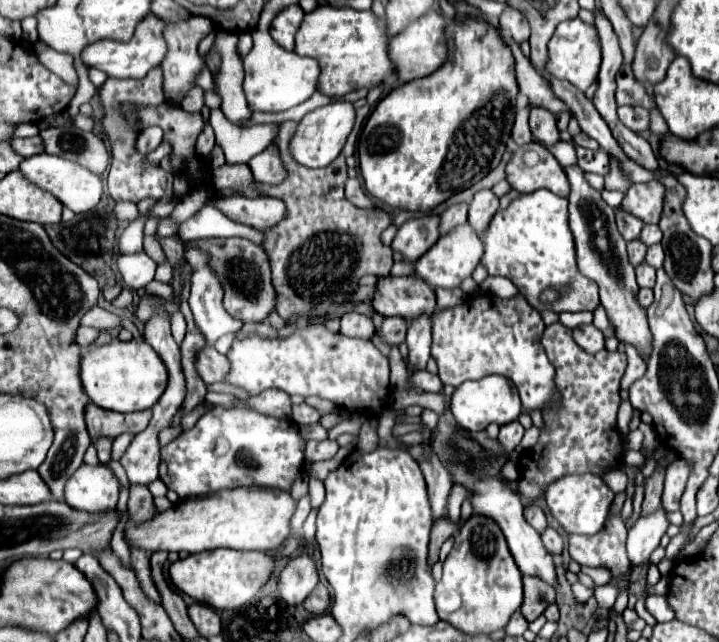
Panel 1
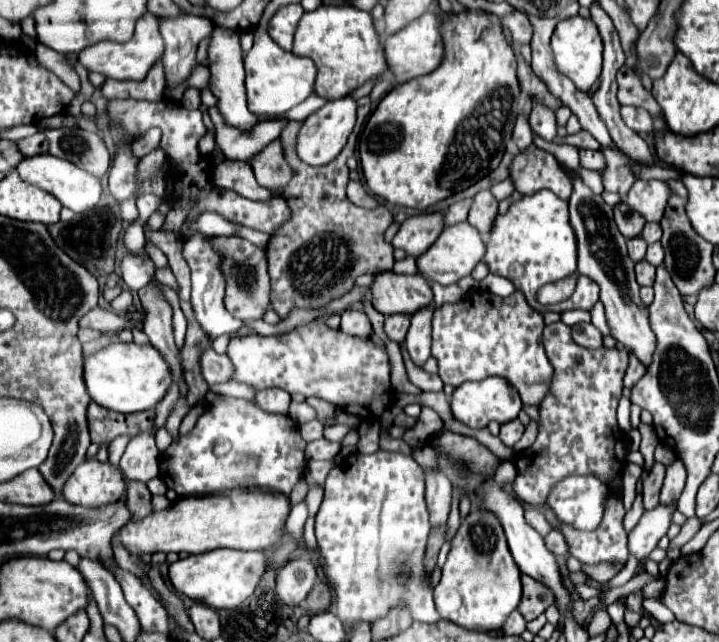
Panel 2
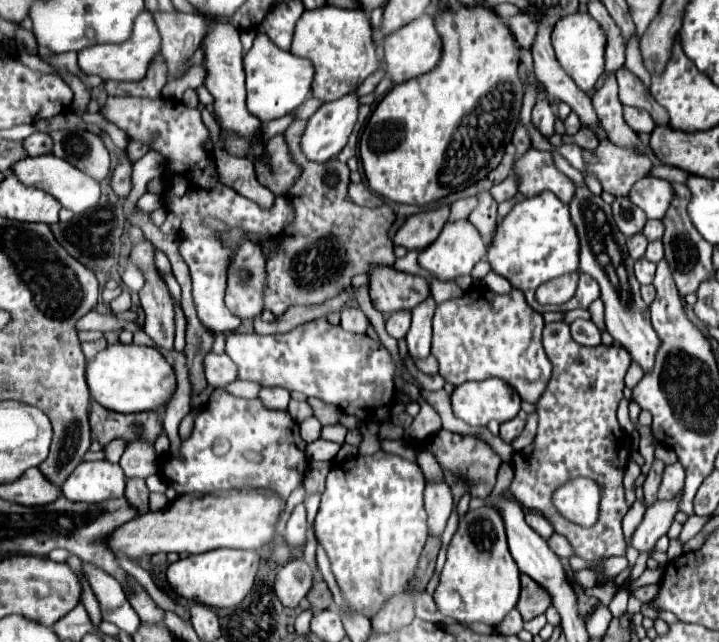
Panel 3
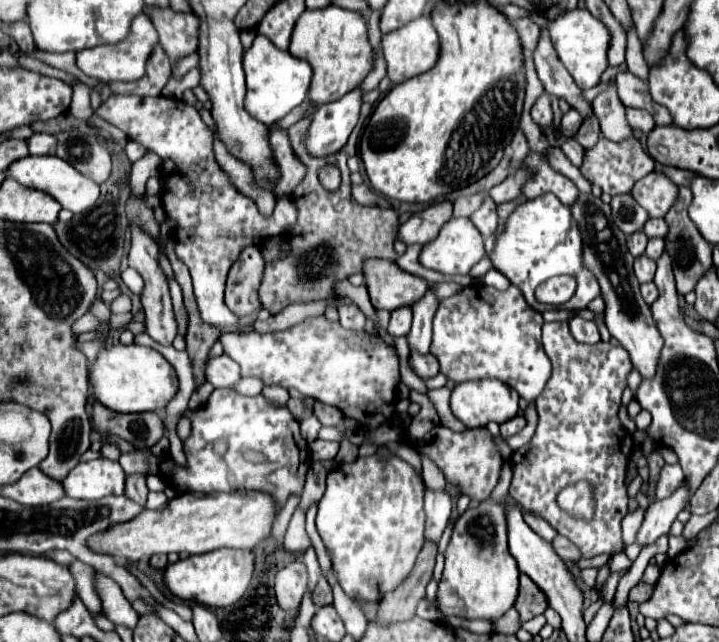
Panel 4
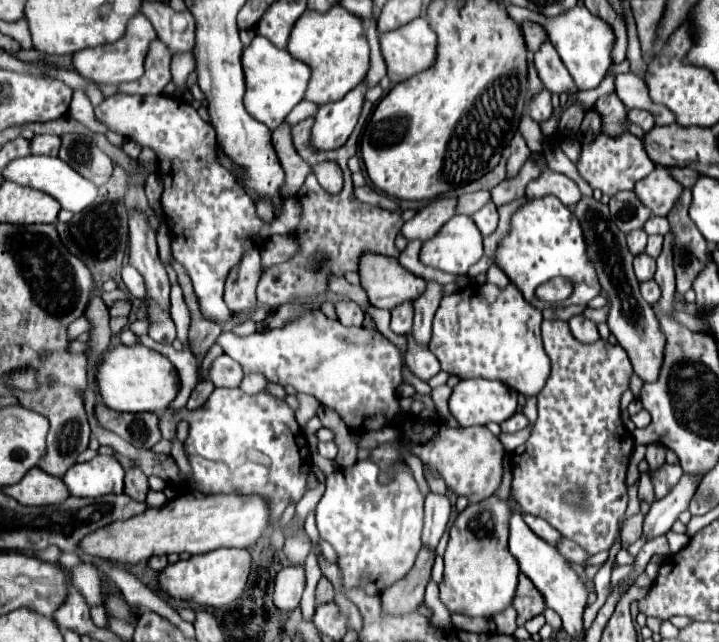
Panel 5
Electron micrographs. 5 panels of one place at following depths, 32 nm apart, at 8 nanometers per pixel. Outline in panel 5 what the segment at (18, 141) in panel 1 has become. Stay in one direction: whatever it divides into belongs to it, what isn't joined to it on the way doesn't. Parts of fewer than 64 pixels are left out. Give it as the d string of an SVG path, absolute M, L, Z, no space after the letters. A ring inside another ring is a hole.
M36 134L30 140L30 148L32 148L32 154L56 156L58 148L60 148L60 138L58 136L50 136L50 134Z

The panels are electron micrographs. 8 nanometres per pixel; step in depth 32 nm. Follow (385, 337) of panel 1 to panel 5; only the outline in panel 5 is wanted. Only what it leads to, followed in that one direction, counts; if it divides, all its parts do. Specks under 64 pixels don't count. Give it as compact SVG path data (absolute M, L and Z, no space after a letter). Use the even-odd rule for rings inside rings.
M400 304L392 310L392 322L390 330L394 334L408 334L412 328L412 304Z

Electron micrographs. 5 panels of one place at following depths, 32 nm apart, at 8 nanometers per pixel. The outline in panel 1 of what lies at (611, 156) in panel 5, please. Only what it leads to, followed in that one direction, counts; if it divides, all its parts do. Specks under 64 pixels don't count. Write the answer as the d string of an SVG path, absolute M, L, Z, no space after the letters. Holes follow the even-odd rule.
M610 158L610 174L606 176L606 188L608 190L622 190L626 192L630 188L630 182L620 174L620 168L616 164L616 160Z

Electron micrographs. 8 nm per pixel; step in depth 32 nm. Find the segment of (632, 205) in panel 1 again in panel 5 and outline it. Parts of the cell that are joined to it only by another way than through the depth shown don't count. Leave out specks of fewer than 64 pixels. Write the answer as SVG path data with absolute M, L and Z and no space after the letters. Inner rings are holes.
M656 166L646 178L636 182L634 194L648 206L652 216L666 216L674 206L676 198L680 198L682 186L670 176L668 168Z

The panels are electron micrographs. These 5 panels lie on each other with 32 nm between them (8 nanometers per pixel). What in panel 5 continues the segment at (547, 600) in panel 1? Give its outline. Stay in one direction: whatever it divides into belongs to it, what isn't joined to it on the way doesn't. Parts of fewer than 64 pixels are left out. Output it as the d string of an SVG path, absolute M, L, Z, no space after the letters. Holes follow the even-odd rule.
M520 574L520 582L518 582L518 590L516 590L512 606L518 612L518 624L524 626L524 622L528 622L530 618L534 618L534 616L544 612L546 602L544 602L544 596L530 582L530 578Z

